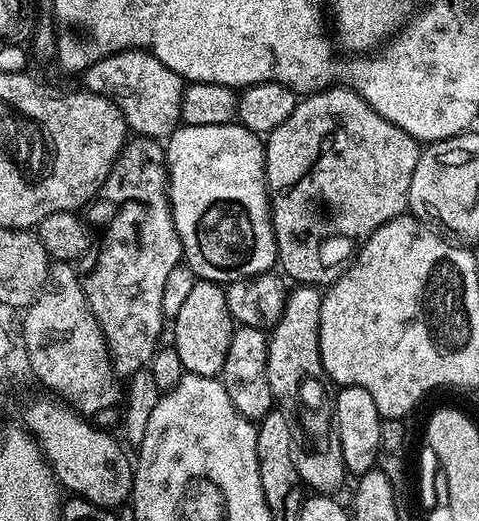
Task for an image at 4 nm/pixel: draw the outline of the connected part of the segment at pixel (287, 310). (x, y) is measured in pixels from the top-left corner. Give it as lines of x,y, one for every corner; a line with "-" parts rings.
299,284
286,294
283,313
268,333
268,383
276,398
277,408
285,415
290,424
295,444
290,446
292,459
296,463
296,471
300,475
303,486
310,485
315,494
330,495
342,485
342,480
348,477
344,455
340,451
340,443
334,420
334,397
322,385
331,384
330,376
326,374
324,363
320,359
320,303
322,293
313,285

